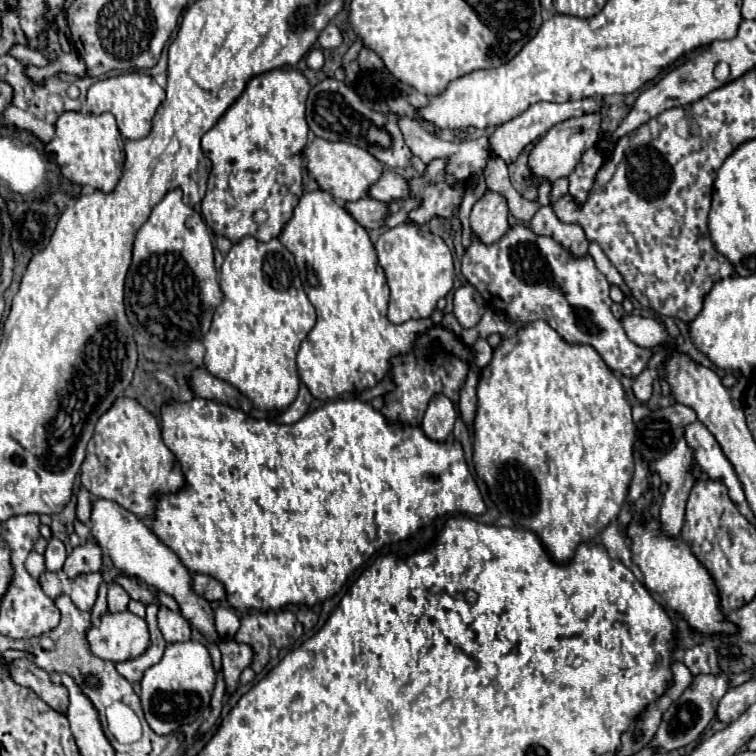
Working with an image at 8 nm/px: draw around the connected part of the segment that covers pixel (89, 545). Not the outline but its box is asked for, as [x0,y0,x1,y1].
[64,541,102,579]

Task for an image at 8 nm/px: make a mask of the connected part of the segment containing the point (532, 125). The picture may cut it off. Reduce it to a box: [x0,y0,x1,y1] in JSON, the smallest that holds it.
[490,99,604,165]

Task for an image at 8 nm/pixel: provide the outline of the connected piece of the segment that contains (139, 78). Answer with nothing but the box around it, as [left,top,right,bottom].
[86,70,167,139]

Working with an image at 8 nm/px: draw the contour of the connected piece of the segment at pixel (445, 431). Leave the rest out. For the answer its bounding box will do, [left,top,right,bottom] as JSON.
[422,393,458,441]

